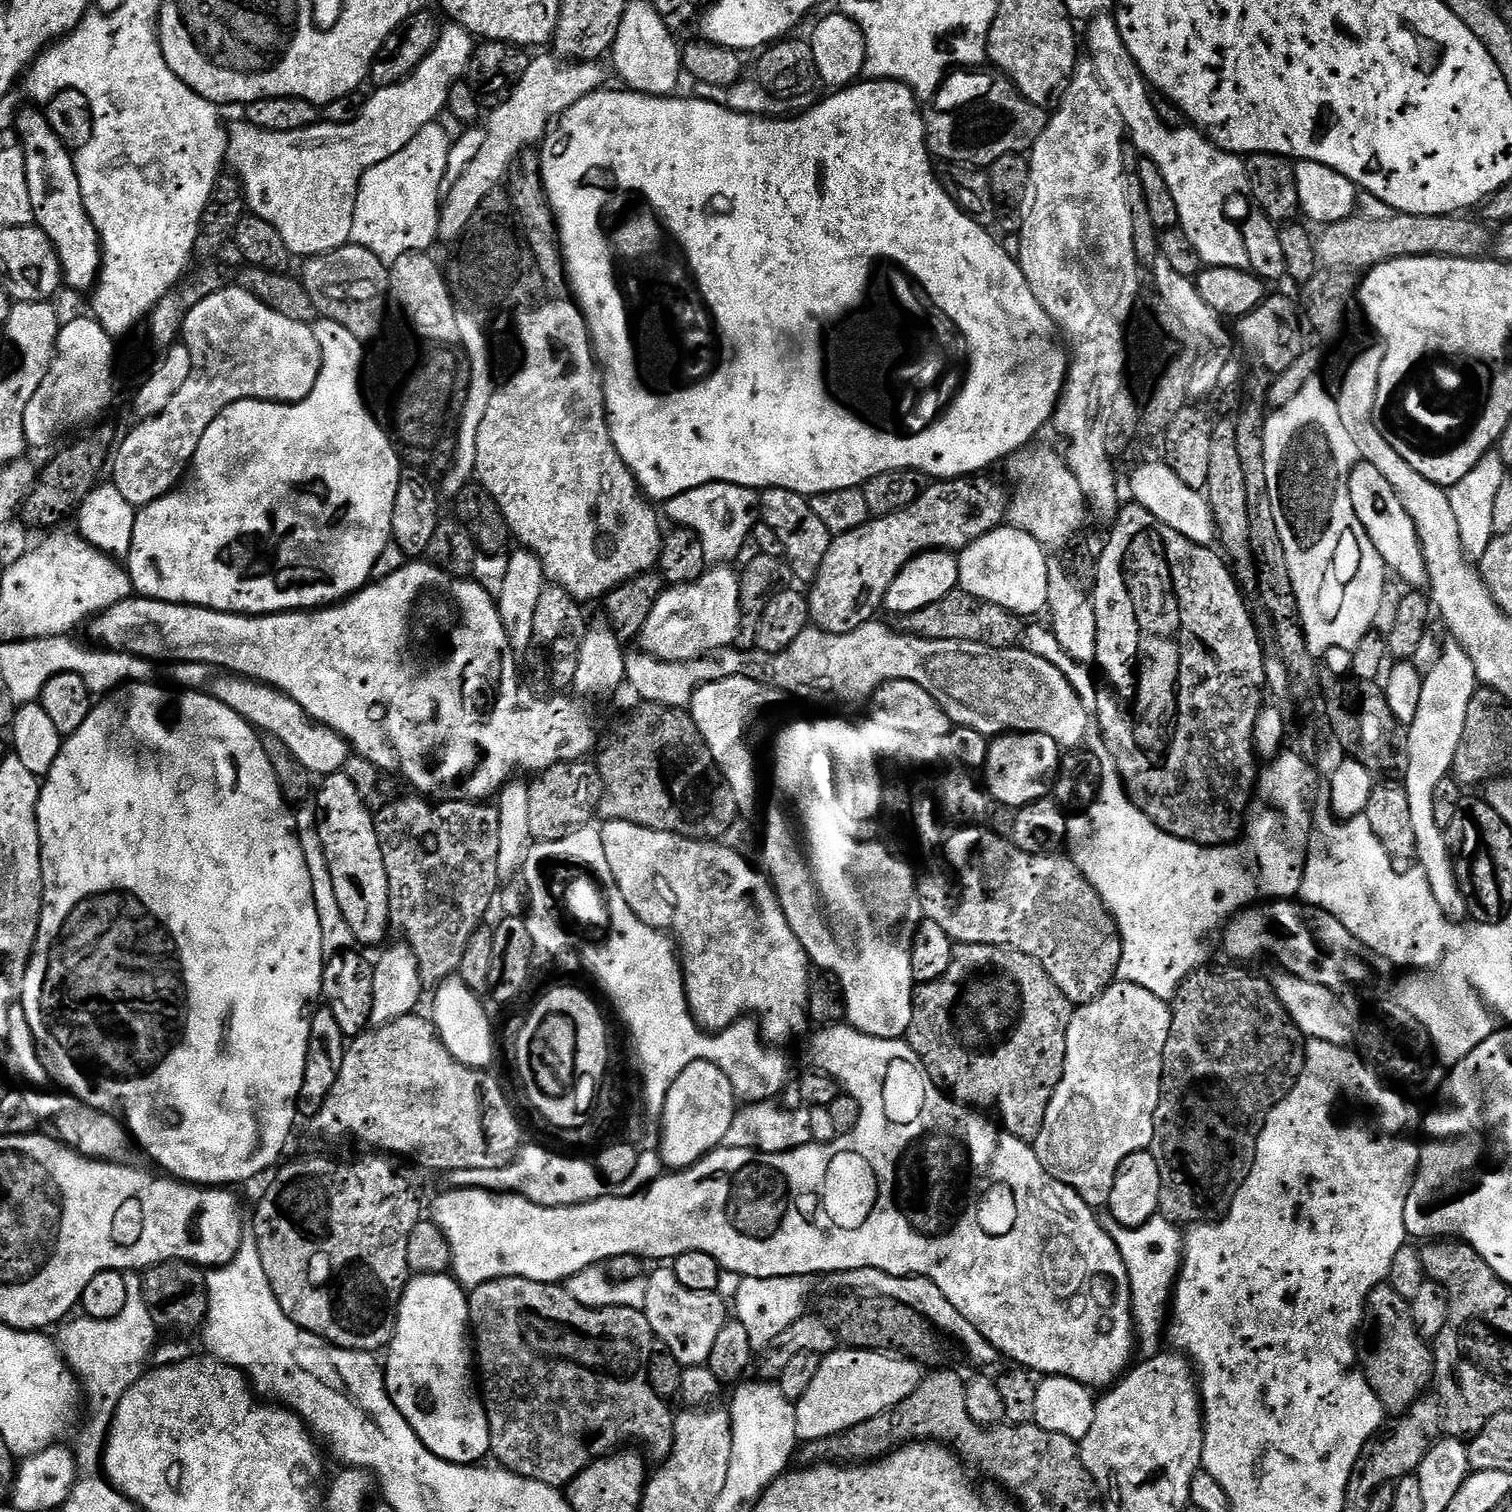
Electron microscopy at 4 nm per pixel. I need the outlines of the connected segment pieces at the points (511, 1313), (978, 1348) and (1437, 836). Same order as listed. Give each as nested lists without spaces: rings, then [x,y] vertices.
[[[517,1276],[486,1282],[482,1286],[471,1289],[467,1297],[468,1322],[471,1335],[474,1337],[474,1356],[478,1361],[478,1380],[482,1385],[482,1399],[488,1415],[492,1439],[491,1455],[496,1456],[495,1463],[501,1469],[515,1472],[517,1476],[524,1476],[528,1480],[549,1484],[551,1488],[563,1489],[579,1472],[589,1468],[595,1460],[601,1460],[602,1457],[617,1451],[621,1446],[627,1445],[624,1444],[627,1440],[636,1439],[649,1461],[667,1460],[674,1446],[674,1412],[668,1409],[670,1404],[667,1399],[656,1396],[655,1390],[651,1388],[648,1381],[646,1352],[640,1348],[647,1346],[648,1340],[650,1341],[650,1332],[648,1319],[644,1317],[641,1309],[587,1308],[580,1302],[574,1302],[574,1298],[570,1298],[570,1294],[560,1284],[543,1284]]]
[[[863,1268],[862,1270],[841,1272],[838,1280],[844,1287],[841,1289],[847,1290],[849,1293],[881,1296],[910,1306],[919,1316],[928,1320],[933,1328],[944,1334],[949,1332],[978,1363],[992,1364],[998,1360],[996,1349],[986,1342],[986,1338],[982,1338],[978,1334],[978,1330],[974,1330],[974,1326],[970,1326],[970,1322],[966,1322],[966,1318],[962,1318],[962,1314],[958,1314],[958,1310],[954,1310],[954,1306],[950,1306],[946,1294],[942,1294],[942,1290],[938,1290],[938,1286],[934,1286],[934,1282],[930,1282],[927,1276],[895,1276],[886,1274],[882,1270]]]
[[[1455,642],[1445,643],[1441,660],[1423,678],[1418,715],[1406,728],[1408,764],[1402,773],[1402,783],[1410,801],[1410,819],[1414,826],[1414,838],[1418,842],[1416,864],[1426,874],[1426,882],[1430,882],[1434,902],[1442,906],[1449,918],[1460,922],[1468,916],[1468,907],[1458,886],[1445,829],[1440,828],[1434,818],[1434,789],[1438,782],[1449,779],[1454,754],[1458,754],[1458,742],[1462,742],[1462,730],[1466,730],[1466,710],[1470,706],[1470,698],[1474,698],[1478,681],[1470,654]]]

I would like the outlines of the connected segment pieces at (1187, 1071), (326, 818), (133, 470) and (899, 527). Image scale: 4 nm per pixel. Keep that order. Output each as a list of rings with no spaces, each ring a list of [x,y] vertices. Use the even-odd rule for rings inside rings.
[[[1205,966],[1194,970],[1180,984],[1176,995],[1170,1001],[1172,1009],[1172,1021],[1170,1022],[1170,1038],[1166,1042],[1164,1051],[1164,1069],[1162,1070],[1162,1092],[1158,1102],[1158,1110],[1154,1110],[1154,1138],[1150,1149],[1152,1156],[1158,1162],[1158,1174],[1160,1175],[1160,1207],[1159,1215],[1165,1216],[1171,1224],[1177,1226],[1191,1226],[1194,1224],[1207,1224],[1217,1220],[1223,1220],[1238,1190],[1253,1169],[1256,1143],[1262,1134],[1262,1126],[1266,1126],[1266,1118],[1270,1110],[1282,1098],[1294,1090],[1298,1078],[1304,1069],[1304,1046],[1306,1038],[1298,1030],[1298,1026],[1292,1023],[1290,1014],[1278,1002],[1276,992],[1272,989],[1271,979],[1263,980],[1252,972],[1247,972],[1247,967],[1232,966],[1236,968],[1212,968]]]
[[[344,771],[323,777],[314,792],[316,829],[322,838],[330,882],[334,882],[338,907],[350,930],[354,930],[354,938],[360,946],[383,945],[384,935],[390,932],[386,862],[382,862],[382,846],[378,846],[374,812],[368,809],[368,804],[369,801],[358,794],[354,782],[350,782]]]
[[[239,286],[221,288],[219,292],[198,302],[186,314],[182,344],[192,359],[190,378],[182,382],[178,394],[170,398],[166,410],[135,425],[137,428],[121,442],[120,449],[118,444],[110,464],[111,483],[122,490],[122,498],[126,498],[126,502],[137,506],[162,498],[180,484],[192,462],[192,455],[198,450],[198,442],[202,442],[202,434],[206,434],[206,426],[218,418],[223,408],[243,400],[274,400],[278,404],[295,404],[297,400],[305,400],[320,377],[322,349],[315,331],[302,322],[290,322],[290,318],[282,318],[282,314],[270,310],[270,306]]]
[[[973,474],[960,476],[957,480],[932,482],[910,506],[894,514],[869,519],[868,523],[858,526],[858,530],[850,530],[835,537],[826,558],[822,558],[822,566],[807,593],[811,623],[830,634],[846,634],[850,630],[858,630],[858,626],[869,623],[875,617],[872,615],[876,611],[881,611],[886,590],[890,590],[890,582],[894,582],[894,578],[914,557],[933,550],[969,548],[978,538],[1005,523],[1009,499],[1009,489],[995,484],[988,474]]]

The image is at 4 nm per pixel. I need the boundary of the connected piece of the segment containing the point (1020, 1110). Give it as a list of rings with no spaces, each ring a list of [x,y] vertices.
[[[956,944],[952,949],[952,961],[946,969],[946,974],[929,984],[921,984],[912,994],[912,1017],[908,1027],[907,1041],[918,1054],[920,1067],[928,1073],[928,1077],[936,1083],[941,1092],[947,1094],[956,1103],[965,1105],[973,1110],[979,1110],[984,1114],[996,1112],[995,1119],[999,1127],[1005,1132],[1009,1132],[1014,1138],[1019,1140],[1035,1141],[1036,1135],[1042,1130],[1042,1122],[1046,1118],[1046,1110],[1058,1082],[1062,1082],[1064,1073],[1064,1063],[1066,1062],[1066,1034],[1072,1021],[1074,1005],[1054,986],[1050,975],[1034,959],[1026,954],[1022,954],[1013,948],[1003,948],[993,944]]]

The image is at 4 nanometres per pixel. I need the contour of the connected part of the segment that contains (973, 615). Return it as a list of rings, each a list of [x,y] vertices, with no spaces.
[[[963,590],[946,594],[922,610],[899,617],[899,631],[907,632],[923,640],[965,640],[975,644],[985,644],[991,648],[1010,648],[1021,639],[1022,620],[1014,612],[1007,612],[1002,606],[979,600]]]

